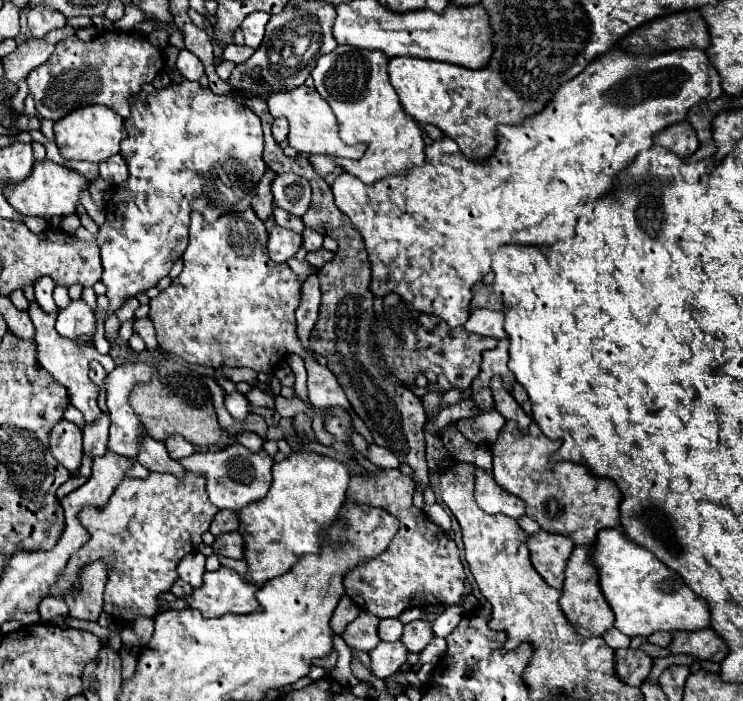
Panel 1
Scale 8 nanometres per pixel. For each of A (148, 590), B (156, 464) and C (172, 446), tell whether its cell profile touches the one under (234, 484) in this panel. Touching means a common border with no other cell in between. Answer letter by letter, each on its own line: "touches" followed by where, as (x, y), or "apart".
A: touches (205, 489)
B: touches (183, 466)
C: touches (188, 455)

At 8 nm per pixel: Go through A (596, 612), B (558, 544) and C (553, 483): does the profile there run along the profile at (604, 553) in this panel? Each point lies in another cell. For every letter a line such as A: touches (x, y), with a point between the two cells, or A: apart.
A: touches (600, 586)
B: apart
C: touches (600, 530)

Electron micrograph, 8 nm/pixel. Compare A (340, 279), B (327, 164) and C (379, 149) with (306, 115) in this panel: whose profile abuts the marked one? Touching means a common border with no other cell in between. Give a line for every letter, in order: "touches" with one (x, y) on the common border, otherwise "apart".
A: touches (268, 109)
B: touches (323, 154)
C: touches (338, 129)

